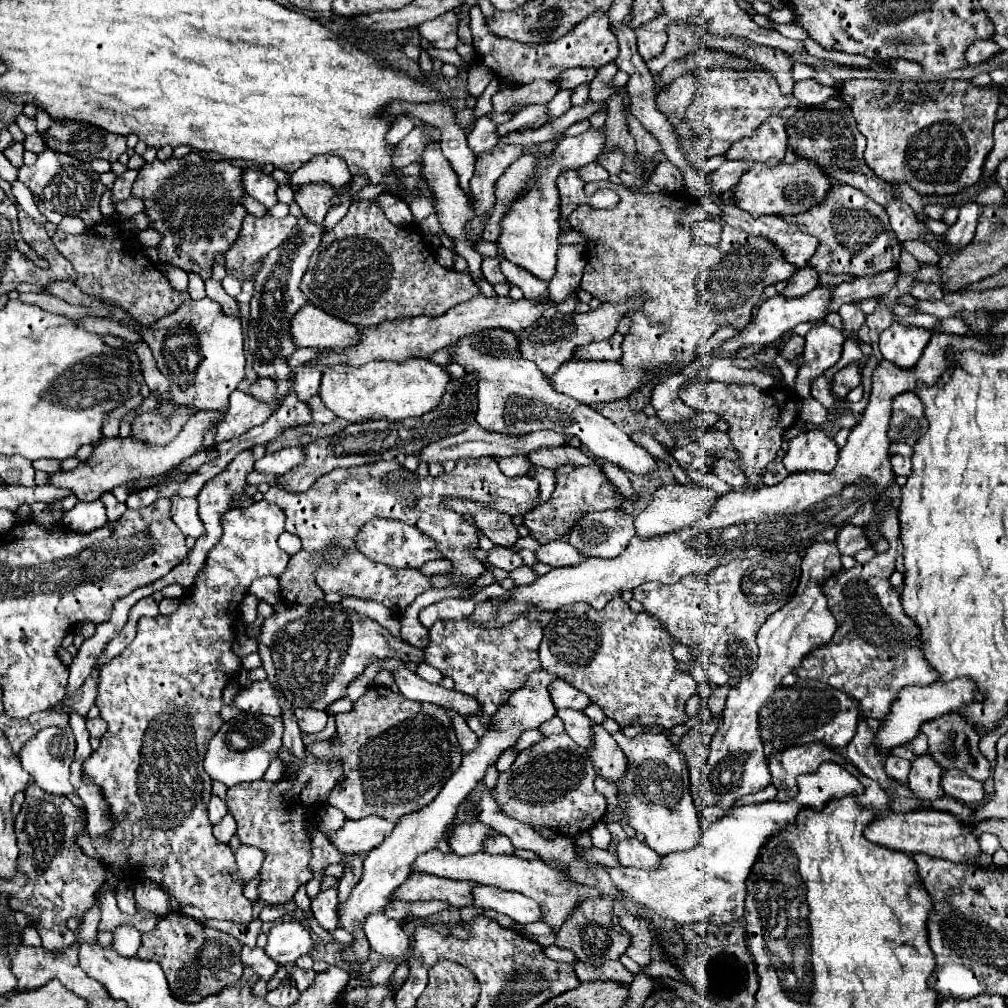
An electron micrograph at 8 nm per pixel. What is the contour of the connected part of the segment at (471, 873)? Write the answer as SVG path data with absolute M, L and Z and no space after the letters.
M431 850L427 854L421 854L415 864L413 872L425 872L425 874L435 874L441 878L451 878L451 880L469 880L477 884L487 884L487 886L497 886L501 890L511 890L529 896L541 906L541 922L545 922L551 928L553 942L557 936L557 930L563 926L563 922L573 914L573 910L589 898L599 898L599 890L591 886L581 886L577 882L569 882L565 874L557 872L555 868L547 866L541 862L541 858L535 860L521 860L517 856L505 856L505 854L487 854L487 852L477 852L471 856L455 856L451 854L441 854L439 850Z

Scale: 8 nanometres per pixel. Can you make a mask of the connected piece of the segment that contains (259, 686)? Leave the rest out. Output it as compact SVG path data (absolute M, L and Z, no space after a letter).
M269 680L251 682L247 688L239 688L239 692L233 698L235 708L243 712L257 712L257 714L269 714L269 716L281 716L277 692L269 684Z

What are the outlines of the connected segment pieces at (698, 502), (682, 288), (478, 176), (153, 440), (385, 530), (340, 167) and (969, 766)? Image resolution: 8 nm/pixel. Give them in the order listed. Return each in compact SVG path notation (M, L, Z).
M697 482L661 486L659 490L655 490L649 506L635 518L637 536L651 538L651 536L661 536L661 534L671 534L671 532L683 530L683 528L691 526L697 518L701 518L701 514L705 514L705 510L709 510L709 506L715 500L717 500L715 490L709 488L709 486L697 484Z
M589 182L585 186L585 194L591 196L599 188L611 188L617 192L619 202L611 210L597 210L589 204L579 206L571 216L569 224L573 230L581 232L587 238L587 266L583 272L581 288L599 298L601 302L627 302L633 298L639 298L645 294L645 302L629 314L625 314L631 320L629 334L623 340L623 358L621 364L631 366L643 366L653 370L665 370L665 368L685 368L693 362L695 350L701 342L711 338L717 328L721 326L737 326L745 328L751 320L753 306L764 301L765 286L789 280L795 266L781 260L781 252L761 236L745 234L741 228L727 226L717 218L717 222L723 226L723 234L717 246L699 246L693 240L693 224L711 218L701 204L691 204L683 196L675 194L639 194L631 192L623 184L611 184L611 182Z
M505 144L495 146L491 152L479 154L475 164L475 176L471 178L469 202L473 206L473 222L469 224L471 244L481 242L481 230L485 230L485 218L495 206L495 182L501 174L523 154L523 146Z
M173 404L173 416L171 418L165 418L157 410L151 410L149 414L141 414L131 424L131 436L137 440L143 440L147 444L165 446L177 436L177 430L181 430L181 426L185 426L185 422L191 414L193 414L193 410L177 408L175 404Z
M395 520L367 522L361 528L361 532L357 534L357 548L375 562L381 562L387 566L399 566L399 568L415 568L415 566L423 566L431 558L439 558L437 544L427 534L423 534L421 530L407 526L403 522L395 522Z
M318 155L296 170L291 176L293 185L327 182L331 186L345 186L351 174L339 156Z
M947 714L941 716L933 722L923 724L923 732L929 738L929 754L931 758L943 768L943 770L963 770L969 776L989 776L991 774L991 764L987 762L987 758L979 752L979 734L973 730L973 726L969 726L965 722L965 718L957 716L957 714Z

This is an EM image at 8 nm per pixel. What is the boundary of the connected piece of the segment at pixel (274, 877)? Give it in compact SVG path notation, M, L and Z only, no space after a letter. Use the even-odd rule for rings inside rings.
M279 750L277 758L287 766L287 778L281 782L249 782L241 786L231 786L227 790L227 808L237 822L237 836L241 844L257 846L265 852L265 862L261 866L261 886L259 898L271 906L287 904L299 886L307 884L313 874L309 870L309 834L305 830L303 816L309 808L325 804L329 790L343 778L341 766L337 762L321 764L311 754L303 760L299 768L295 758L287 750Z

